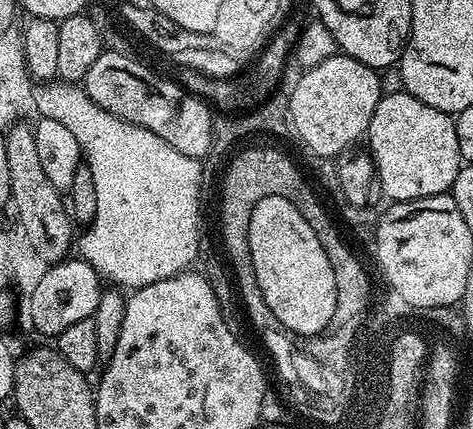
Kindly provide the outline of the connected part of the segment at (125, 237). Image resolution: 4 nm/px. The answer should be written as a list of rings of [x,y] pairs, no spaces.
[[[49,81],[38,84],[34,88],[34,101],[36,114],[43,119],[54,119],[60,121],[63,125],[67,125],[68,131],[75,137],[75,141],[79,141],[81,153],[83,156],[84,166],[91,169],[91,181],[95,181],[95,198],[99,204],[95,209],[95,217],[93,222],[84,228],[85,231],[80,232],[79,238],[76,240],[75,247],[79,252],[80,258],[90,263],[102,280],[111,282],[118,288],[136,289],[146,287],[155,281],[163,281],[172,275],[179,275],[190,270],[189,267],[193,263],[193,258],[197,255],[197,246],[201,243],[201,166],[202,164],[196,159],[177,155],[176,149],[171,149],[171,145],[162,142],[161,137],[155,137],[155,133],[151,133],[147,129],[143,129],[137,123],[128,123],[119,117],[115,117],[115,113],[107,113],[107,109],[99,109],[99,105],[95,105],[95,101],[91,101],[91,97],[87,97],[84,88],[74,84],[66,84],[61,81]]]

